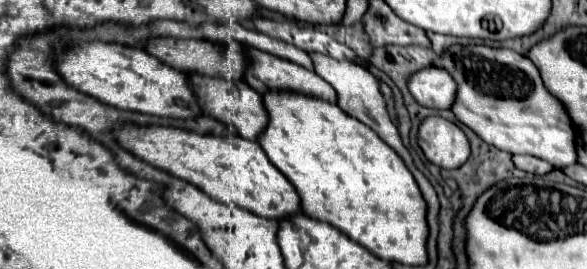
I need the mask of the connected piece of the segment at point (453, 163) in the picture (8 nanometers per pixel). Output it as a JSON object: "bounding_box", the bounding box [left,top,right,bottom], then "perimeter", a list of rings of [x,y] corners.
{"bounding_box":[418,116,470,168],"perimeter":[[[430,116],[420,124],[418,144],[426,158],[440,168],[458,168],[470,156],[466,134],[442,116]]]}

